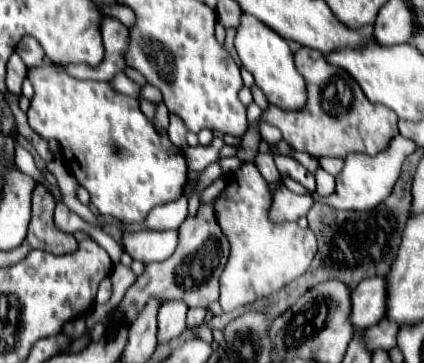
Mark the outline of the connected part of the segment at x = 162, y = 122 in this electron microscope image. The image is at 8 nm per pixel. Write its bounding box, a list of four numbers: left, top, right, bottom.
[153,102,169,131]

